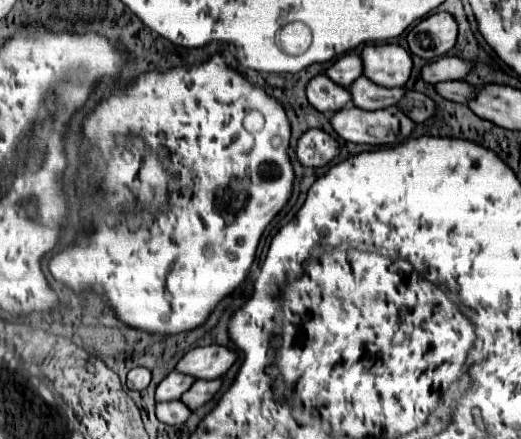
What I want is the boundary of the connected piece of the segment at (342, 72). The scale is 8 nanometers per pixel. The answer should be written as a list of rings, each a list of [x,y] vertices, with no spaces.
[[[355,53],[339,57],[327,71],[327,77],[341,87],[349,87],[361,75],[361,57]]]

